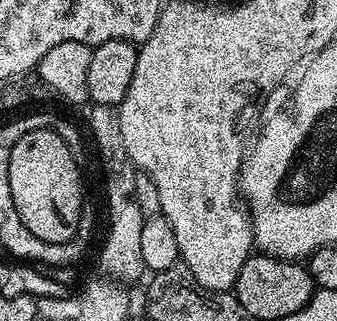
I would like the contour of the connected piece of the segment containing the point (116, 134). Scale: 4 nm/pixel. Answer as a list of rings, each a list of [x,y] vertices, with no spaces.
[[[94,105],[91,110],[89,130],[93,133],[93,142],[101,157],[101,166],[105,169],[105,198],[109,201],[109,231],[101,246],[101,266],[106,271],[102,271],[118,283],[130,284],[145,270],[139,235],[143,233],[146,217],[139,208],[139,200],[135,200],[135,176],[139,171],[127,156],[127,148],[123,148],[123,128],[119,128],[117,110],[112,106],[98,105]]]

